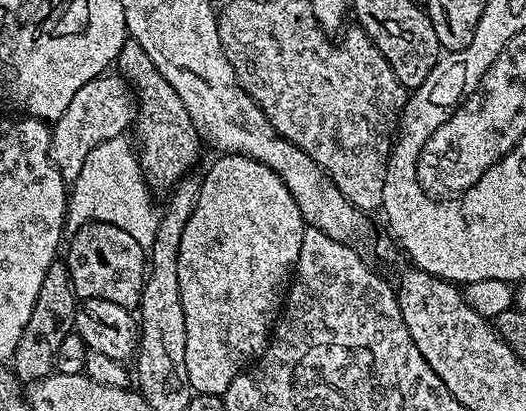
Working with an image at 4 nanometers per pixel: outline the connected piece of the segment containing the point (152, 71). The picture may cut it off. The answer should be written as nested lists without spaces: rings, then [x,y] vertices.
[[[128,37],[114,63],[117,72],[135,94],[134,139],[142,173],[153,190],[171,190],[194,169],[202,146],[201,135],[192,124],[180,95],[164,80],[164,75],[156,69],[151,57],[144,52],[138,41]]]

